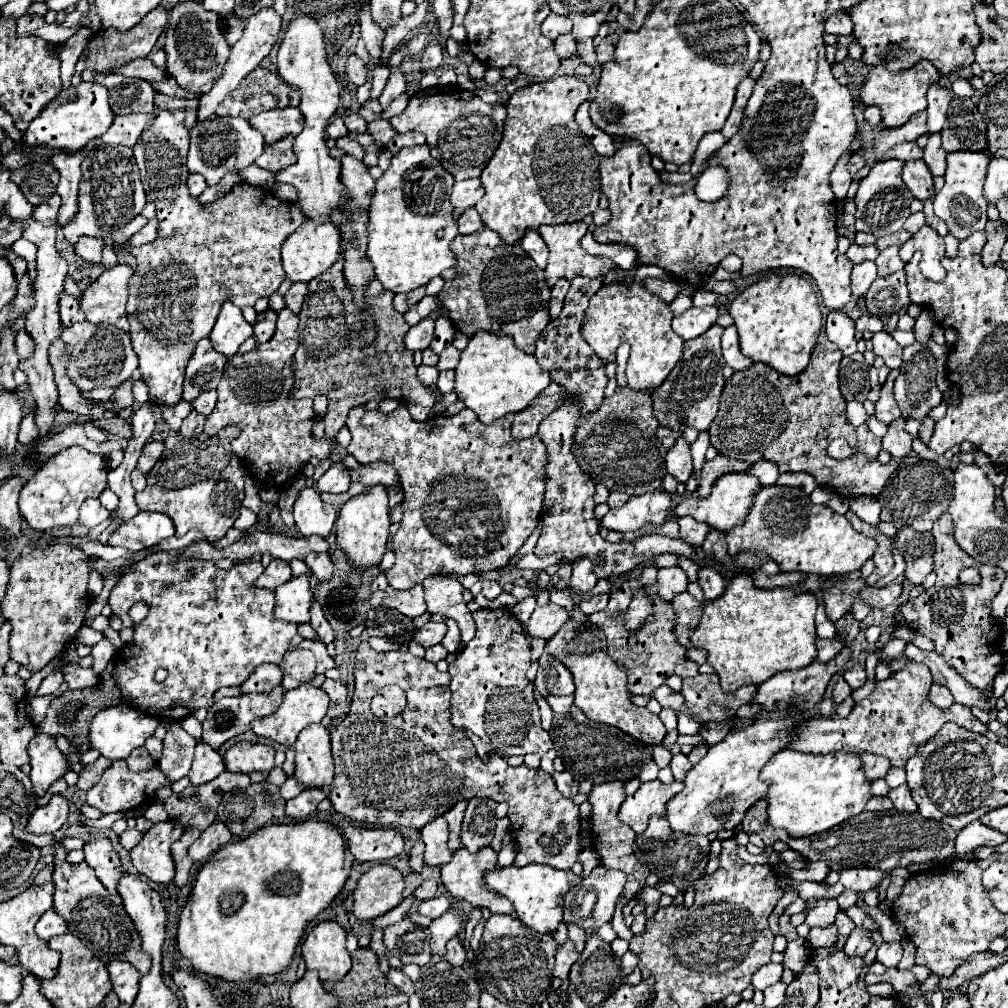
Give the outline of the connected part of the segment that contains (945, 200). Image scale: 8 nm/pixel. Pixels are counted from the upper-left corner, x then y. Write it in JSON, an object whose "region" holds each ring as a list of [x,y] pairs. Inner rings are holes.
{"region":[[[951,152],[947,156],[947,172],[945,172],[945,186],[941,192],[933,196],[935,216],[941,218],[949,232],[957,240],[965,240],[971,236],[971,232],[983,232],[987,222],[987,200],[983,194],[983,184],[987,176],[989,156],[987,152]]]}

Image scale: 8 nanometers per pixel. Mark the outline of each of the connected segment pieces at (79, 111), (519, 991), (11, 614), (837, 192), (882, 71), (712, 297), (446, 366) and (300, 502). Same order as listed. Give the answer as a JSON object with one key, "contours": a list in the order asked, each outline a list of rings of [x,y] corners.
{"contours":[[[[81,82],[77,88],[63,90],[43,114],[39,114],[29,128],[21,136],[21,144],[25,146],[47,146],[47,148],[63,148],[67,152],[81,150],[91,138],[103,136],[113,122],[113,110],[109,108],[109,90],[97,82]]],[[[493,914],[485,924],[481,948],[469,966],[469,974],[485,992],[505,1004],[543,1004],[553,980],[555,952],[557,942],[551,934],[533,932],[533,928],[527,928],[513,916]]],[[[67,544],[35,548],[13,560],[9,590],[3,600],[3,614],[13,626],[9,642],[13,662],[31,672],[39,672],[75,640],[89,604],[87,580],[87,556],[83,550]]],[[[856,138],[849,149],[839,158],[833,172],[830,175],[830,184],[834,196],[837,201],[841,201],[846,197],[847,191],[852,182],[852,175],[846,168],[846,164],[850,156],[857,150],[859,150],[863,145],[861,139]]],[[[919,62],[915,68],[911,70],[903,70],[903,72],[889,72],[885,66],[875,66],[869,76],[867,82],[861,88],[861,100],[865,106],[877,106],[881,110],[883,116],[883,128],[899,128],[903,126],[915,112],[925,110],[927,108],[927,100],[925,100],[925,92],[931,84],[935,84],[941,78],[939,70],[931,64],[931,62]]],[[[699,290],[693,294],[693,304],[695,306],[709,306],[709,304],[715,304],[717,300],[717,294],[715,292],[707,292],[707,290]]],[[[447,346],[447,348],[439,354],[437,368],[439,368],[439,370],[453,370],[453,368],[457,368],[459,354],[461,354],[461,352],[459,352],[455,346]]],[[[303,488],[293,504],[295,524],[301,536],[327,536],[337,520],[337,506],[325,504],[315,488]]]]}

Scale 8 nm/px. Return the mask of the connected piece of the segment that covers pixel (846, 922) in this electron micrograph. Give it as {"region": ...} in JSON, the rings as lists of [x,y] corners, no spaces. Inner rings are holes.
{"region":[[[839,912],[835,926],[837,926],[837,930],[839,930],[839,940],[837,940],[837,944],[835,944],[835,946],[843,948],[843,946],[845,946],[847,936],[849,936],[849,934],[851,934],[851,930],[855,928],[855,924],[851,922],[851,918],[849,918],[845,912]]]}

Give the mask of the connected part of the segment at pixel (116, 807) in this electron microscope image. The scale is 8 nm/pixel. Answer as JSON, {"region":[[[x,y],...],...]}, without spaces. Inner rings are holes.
{"region":[[[115,760],[101,776],[101,780],[87,792],[87,804],[97,808],[101,814],[111,812],[127,812],[141,806],[147,806],[155,798],[155,790],[159,786],[171,786],[169,780],[163,776],[163,772],[155,766],[147,772],[131,772],[127,770],[125,760]]]}

